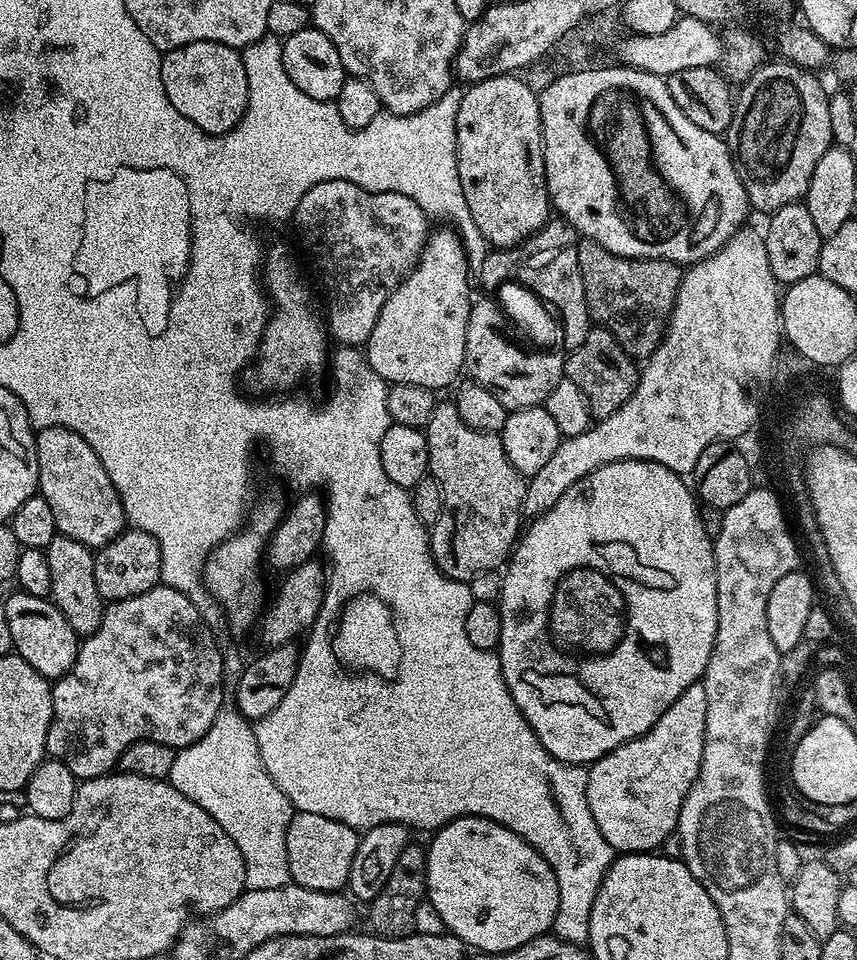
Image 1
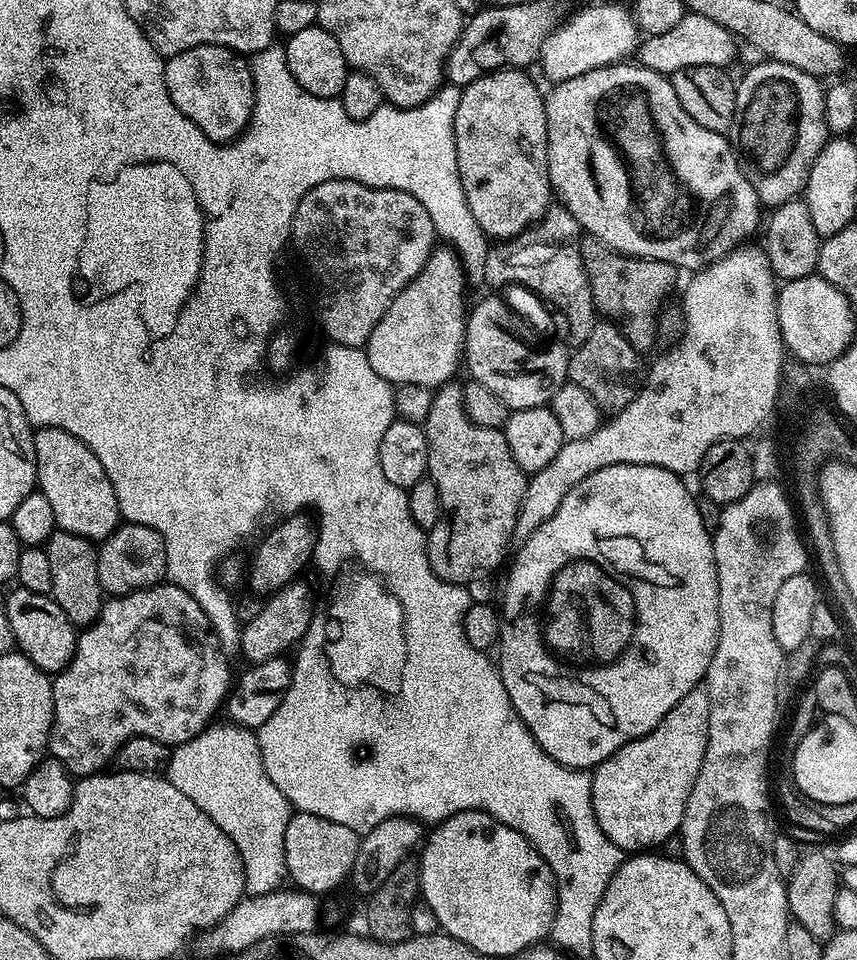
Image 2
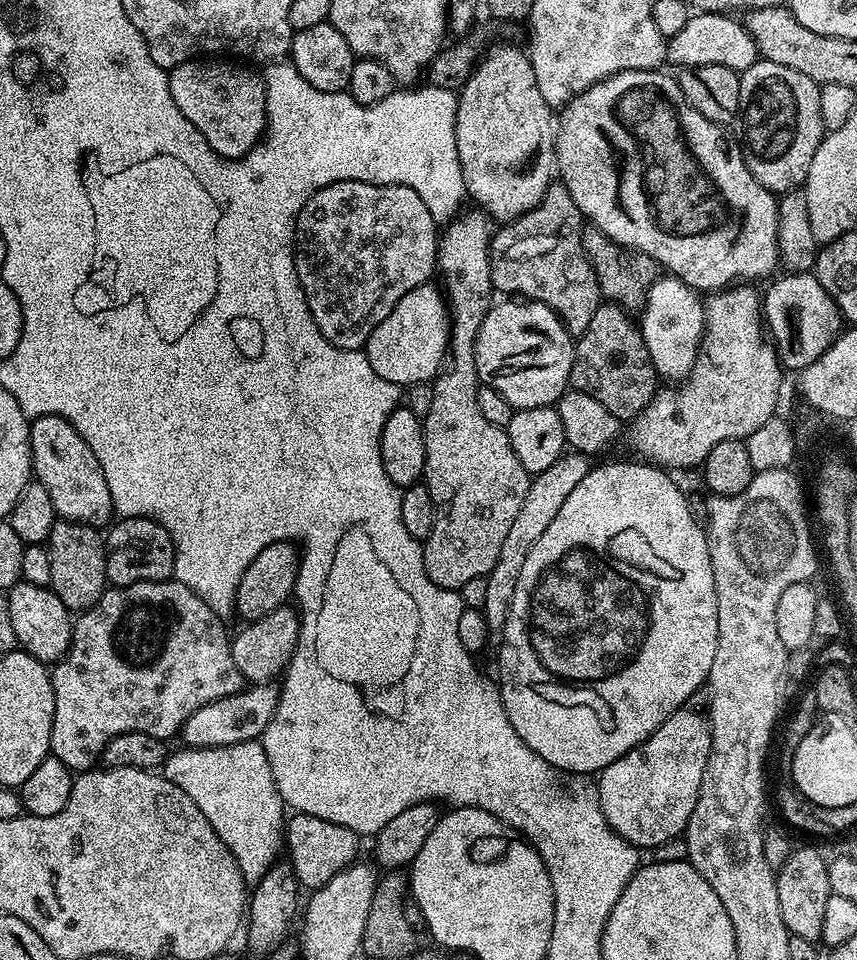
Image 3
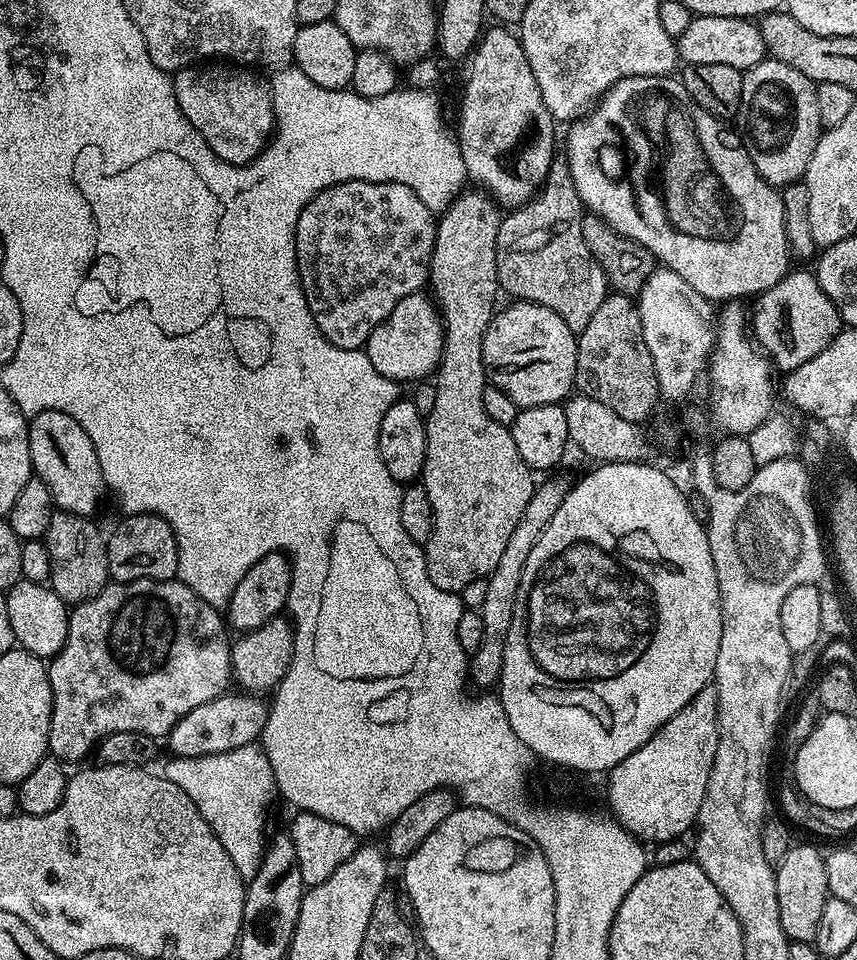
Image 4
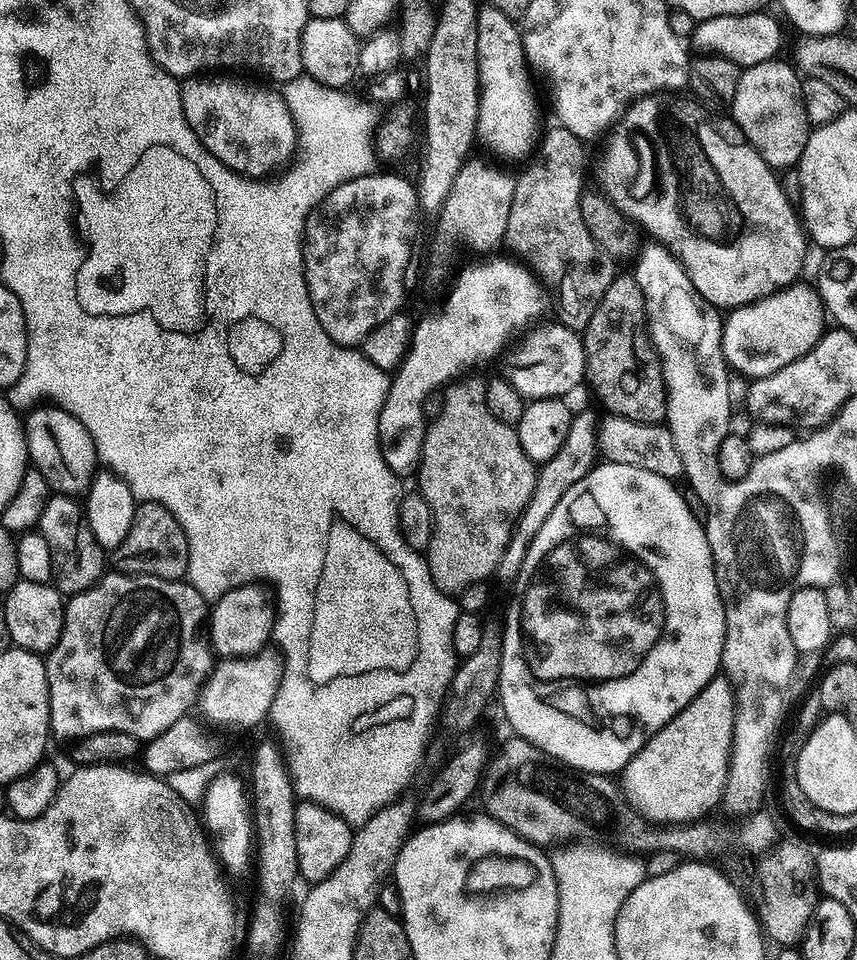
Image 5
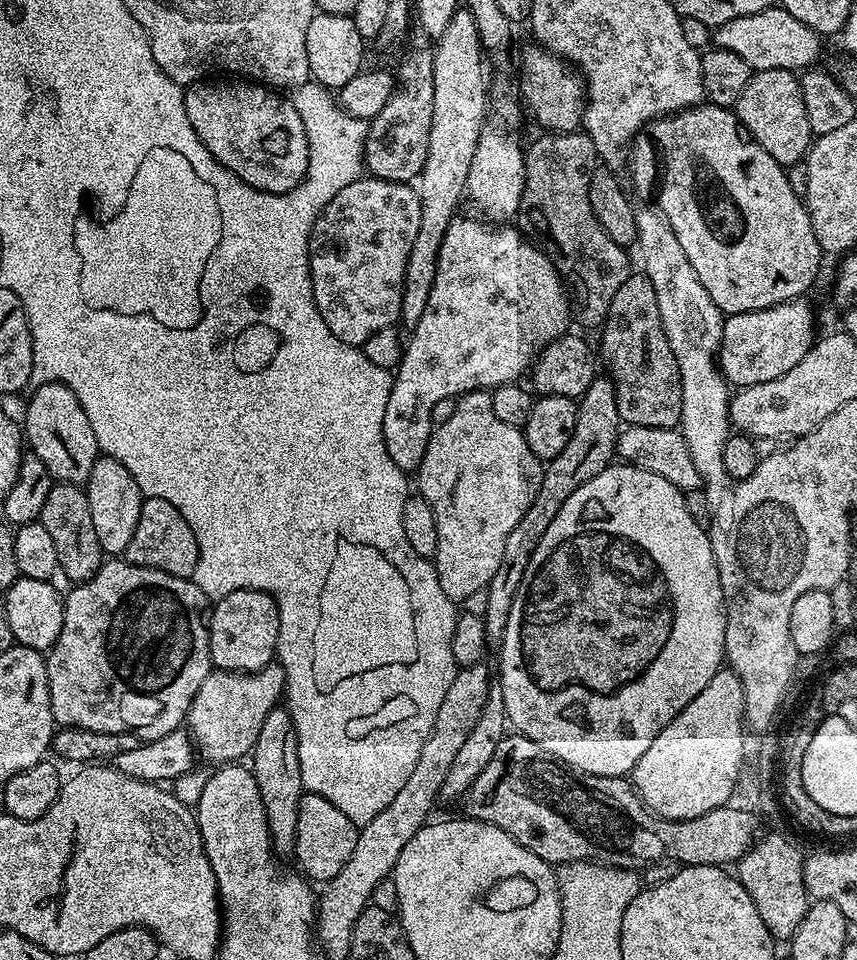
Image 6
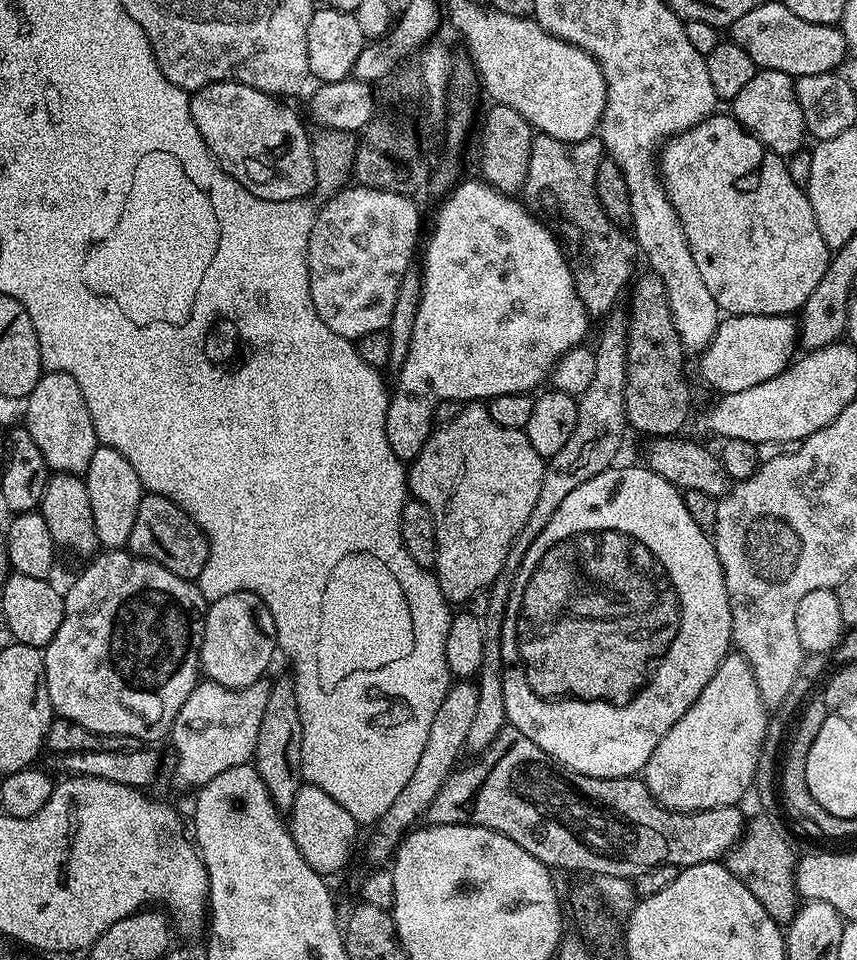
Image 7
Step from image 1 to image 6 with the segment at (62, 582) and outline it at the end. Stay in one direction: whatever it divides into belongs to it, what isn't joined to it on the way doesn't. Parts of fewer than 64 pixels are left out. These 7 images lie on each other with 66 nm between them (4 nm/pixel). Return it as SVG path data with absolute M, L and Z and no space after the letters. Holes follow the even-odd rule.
M53 483L50 494L46 494L46 506L42 506L42 514L38 521L42 526L46 526L46 531L50 534L50 539L54 542L54 550L58 550L59 571L64 572L68 580L72 580L73 585L84 583L100 569L101 564L106 559L106 554L102 546L98 546L98 534L94 534L94 522L90 522L90 502L87 491L79 484Z

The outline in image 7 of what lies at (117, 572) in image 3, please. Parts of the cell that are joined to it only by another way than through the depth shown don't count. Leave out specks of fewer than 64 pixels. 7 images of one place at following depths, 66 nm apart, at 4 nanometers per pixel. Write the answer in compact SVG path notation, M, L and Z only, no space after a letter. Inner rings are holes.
M141 495L134 511L136 517L126 532L127 551L144 560L153 560L170 570L170 574L178 574L178 578L199 581L208 557L208 539L202 529L173 500L164 496Z

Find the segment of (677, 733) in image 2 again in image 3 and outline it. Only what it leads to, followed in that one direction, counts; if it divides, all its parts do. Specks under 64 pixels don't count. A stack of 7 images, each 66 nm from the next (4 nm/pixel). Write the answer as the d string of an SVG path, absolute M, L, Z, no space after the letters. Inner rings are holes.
M685 706L670 714L670 718L666 718L666 722L662 722L650 738L643 740L634 750L622 754L622 758L610 762L610 766L600 769L598 773L600 809L606 822L637 850L655 850L662 842L670 842L670 838L684 836L690 814L694 814L694 806L702 790L702 774L706 774L706 762L710 758L712 726L701 709L699 712L692 707Z

